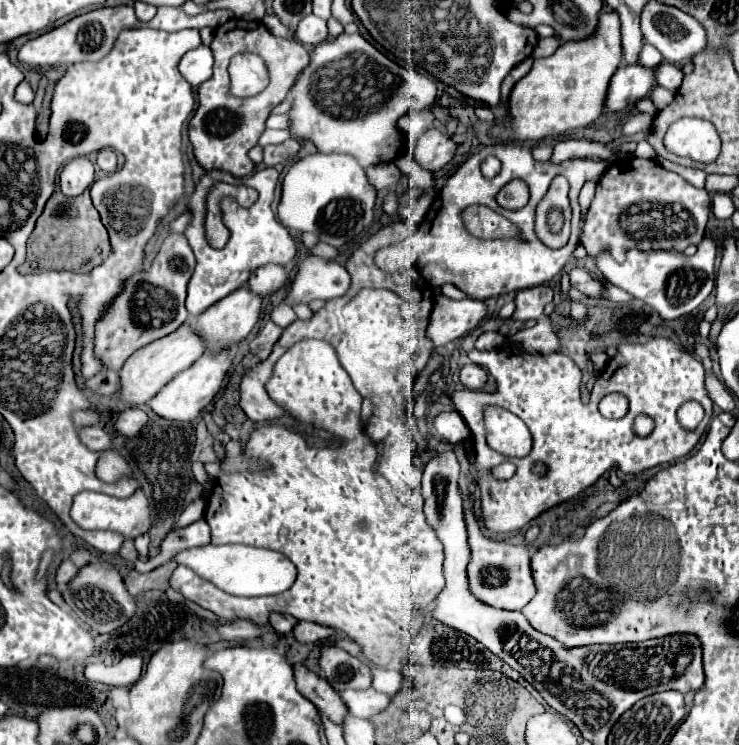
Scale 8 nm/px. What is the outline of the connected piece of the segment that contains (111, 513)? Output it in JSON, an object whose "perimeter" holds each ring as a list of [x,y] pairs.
{"perimeter":[[[138,490],[134,496],[126,499],[104,496],[100,492],[81,492],[74,497],[70,510],[70,516],[81,528],[86,530],[114,530],[120,532],[124,538],[136,538],[144,532],[148,532],[150,526],[150,508],[148,498],[142,490]]]}

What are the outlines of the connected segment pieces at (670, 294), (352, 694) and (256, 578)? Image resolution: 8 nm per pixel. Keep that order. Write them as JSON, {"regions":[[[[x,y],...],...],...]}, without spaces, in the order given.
{"regions":[[[[704,238],[698,246],[698,252],[690,258],[682,252],[666,252],[666,250],[642,252],[632,248],[626,252],[626,260],[622,264],[610,258],[608,252],[600,252],[600,256],[594,256],[594,260],[596,268],[608,282],[616,284],[634,298],[644,300],[646,304],[656,308],[664,320],[674,320],[688,316],[710,296],[714,288],[716,252],[718,252],[716,242],[712,238]]],[[[374,688],[368,690],[344,690],[340,692],[340,698],[344,700],[348,714],[358,718],[372,718],[380,710],[384,710],[390,704],[390,696],[376,692]]],[[[200,546],[178,552],[172,558],[176,564],[188,566],[198,576],[214,582],[220,590],[234,596],[270,596],[282,594],[294,584],[296,566],[280,552],[254,546]]]]}

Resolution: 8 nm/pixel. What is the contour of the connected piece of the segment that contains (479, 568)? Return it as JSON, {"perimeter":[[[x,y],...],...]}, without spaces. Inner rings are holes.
{"perimeter":[[[470,494],[464,496],[464,512],[466,512],[466,530],[470,544],[470,562],[468,562],[468,584],[472,596],[480,598],[480,602],[500,608],[500,610],[522,610],[536,594],[534,578],[530,572],[530,550],[526,546],[514,546],[508,542],[488,540],[480,532],[480,520],[474,516],[472,506],[468,504]]]}

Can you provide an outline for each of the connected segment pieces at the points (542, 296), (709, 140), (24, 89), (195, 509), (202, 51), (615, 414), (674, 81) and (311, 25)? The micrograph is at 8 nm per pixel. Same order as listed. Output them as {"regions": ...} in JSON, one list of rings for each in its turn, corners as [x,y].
{"regions":[[[[534,286],[534,288],[518,290],[514,302],[516,302],[516,312],[512,316],[514,320],[536,318],[544,310],[544,304],[552,302],[552,288],[550,286]]],[[[684,118],[668,128],[664,146],[676,156],[714,162],[720,154],[720,136],[712,122],[700,118]]],[[[26,80],[18,84],[18,88],[16,88],[16,100],[18,100],[18,102],[24,102],[24,104],[32,104],[32,100],[34,100],[34,90],[30,88],[30,84],[28,84]]],[[[196,498],[196,500],[192,500],[192,502],[190,502],[190,504],[184,508],[184,511],[181,513],[176,522],[174,522],[172,532],[204,518],[205,510],[206,500],[204,498]]],[[[198,46],[196,50],[190,50],[180,60],[180,74],[196,88],[212,76],[212,64],[214,64],[214,58],[210,48]]],[[[620,392],[604,396],[600,402],[600,414],[604,414],[606,418],[624,418],[626,412],[628,412],[628,398]]],[[[662,60],[660,64],[654,66],[654,72],[656,72],[656,84],[662,86],[662,88],[668,88],[672,92],[676,92],[682,84],[682,70],[674,64],[668,64],[668,60]]],[[[314,14],[302,18],[298,28],[296,28],[296,38],[306,46],[318,46],[320,42],[324,42],[328,38],[326,20],[322,20]]]]}

